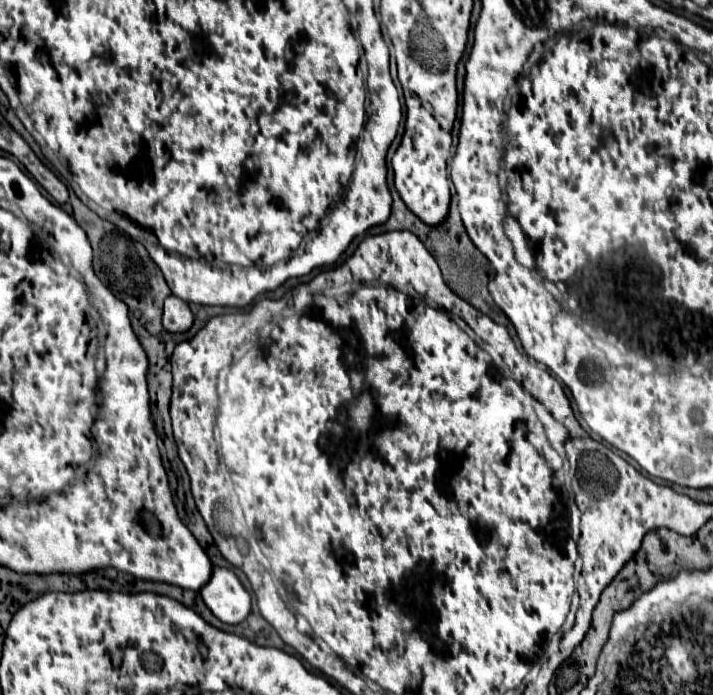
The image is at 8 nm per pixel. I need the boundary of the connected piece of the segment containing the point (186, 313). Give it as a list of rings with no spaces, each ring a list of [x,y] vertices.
[[[170,295],[164,299],[162,323],[164,323],[164,329],[168,329],[170,333],[180,333],[180,331],[188,331],[192,327],[194,315],[186,301]]]

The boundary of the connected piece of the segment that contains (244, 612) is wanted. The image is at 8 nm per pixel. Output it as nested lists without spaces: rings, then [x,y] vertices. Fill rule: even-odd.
[[[216,565],[200,595],[206,607],[224,623],[242,623],[250,613],[252,597],[230,567]]]

